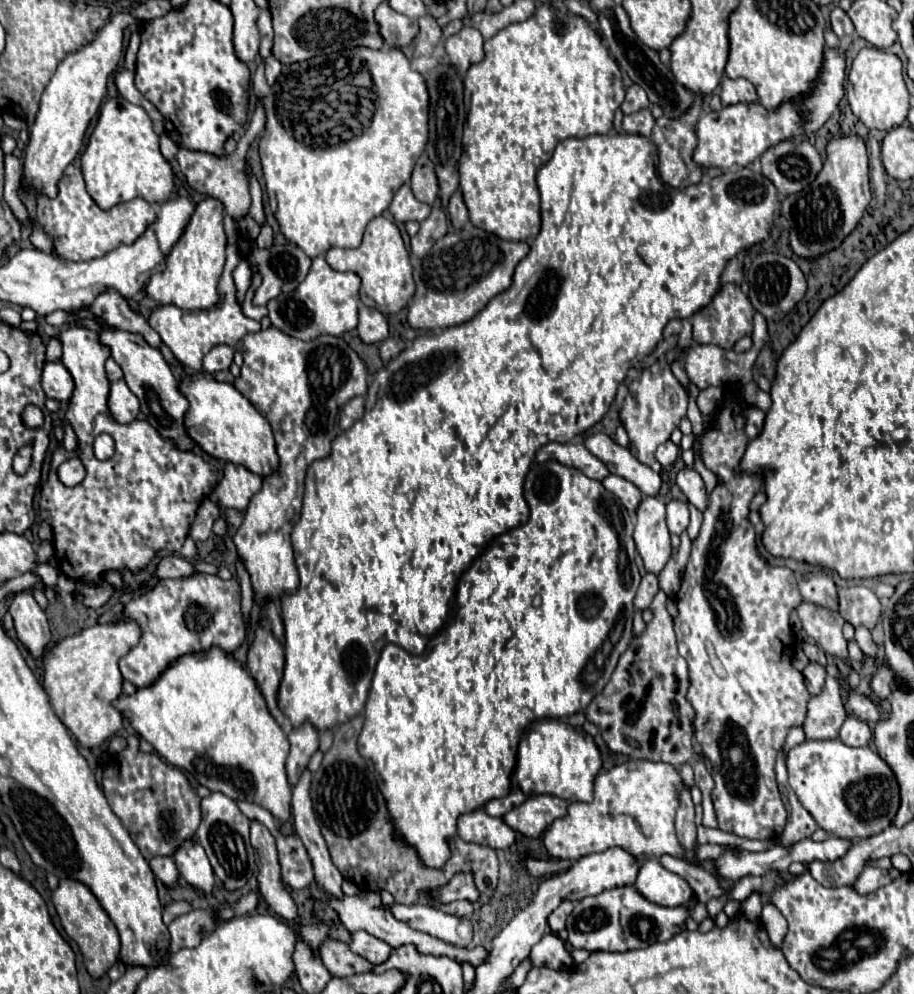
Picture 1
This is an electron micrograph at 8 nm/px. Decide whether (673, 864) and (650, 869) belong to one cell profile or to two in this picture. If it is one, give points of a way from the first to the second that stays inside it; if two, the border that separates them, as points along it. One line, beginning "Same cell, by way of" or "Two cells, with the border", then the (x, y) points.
Two cells, with the border (658, 858), (665, 870), (684, 878), (694, 893)

